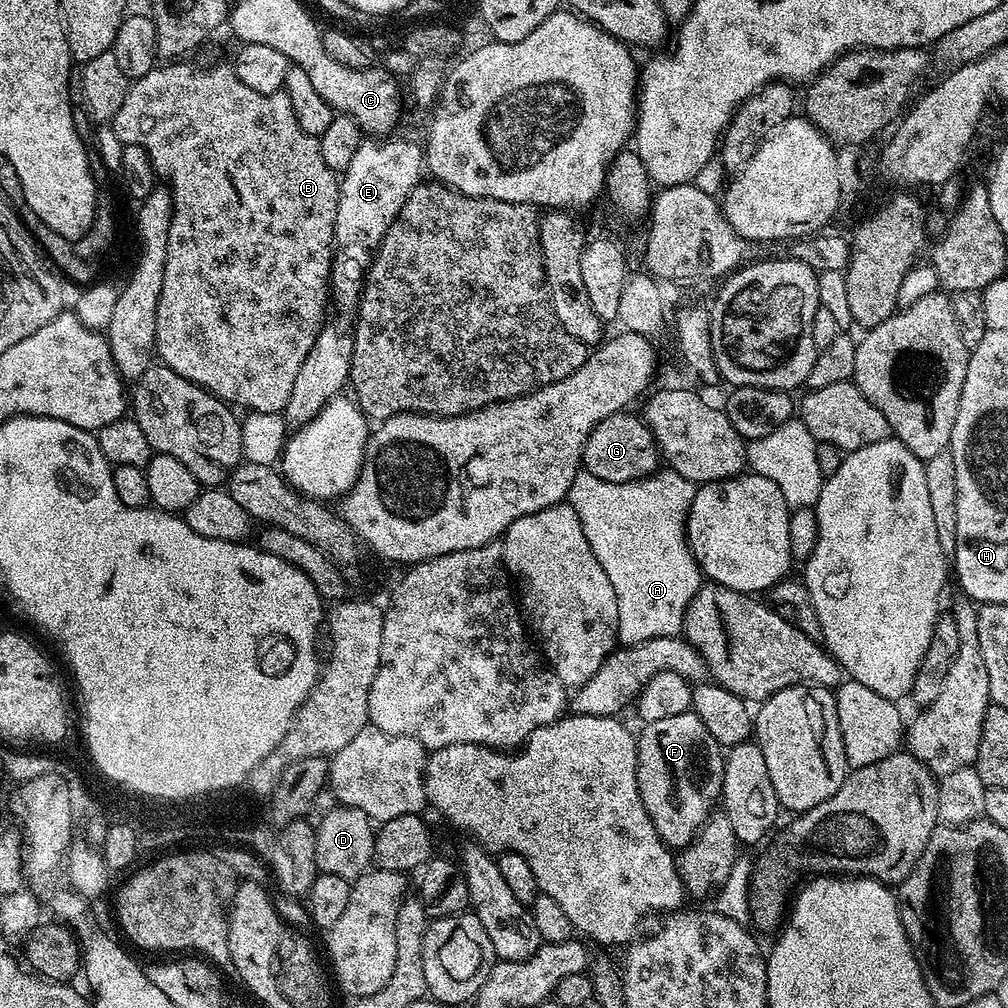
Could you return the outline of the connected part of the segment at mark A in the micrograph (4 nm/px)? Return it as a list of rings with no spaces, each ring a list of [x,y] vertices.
[[[583,470],[577,472],[574,482],[570,482],[570,490],[566,497],[566,503],[578,514],[578,522],[582,522],[582,530],[586,534],[586,542],[590,542],[590,550],[594,550],[594,558],[606,570],[606,578],[610,578],[610,586],[614,586],[614,598],[618,598],[618,622],[616,634],[619,643],[624,646],[641,644],[650,638],[666,638],[667,636],[680,636],[684,630],[684,615],[694,598],[698,594],[702,583],[700,565],[692,557],[692,551],[688,545],[688,508],[694,502],[694,494],[698,485],[682,478],[671,470],[660,470],[650,476],[643,476],[640,480],[630,482],[602,482],[602,478],[594,478],[594,474]]]

